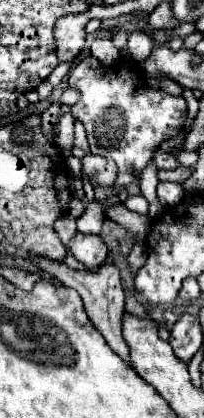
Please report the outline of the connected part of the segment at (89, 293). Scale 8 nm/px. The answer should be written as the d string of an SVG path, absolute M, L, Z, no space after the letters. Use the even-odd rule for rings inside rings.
M33 257L33 261L53 273L65 287L71 287L75 289L81 299L83 299L83 307L85 307L85 313L87 317L91 319L91 323L95 325L95 329L105 337L105 341L109 343L109 347L125 361L125 363L131 363L129 361L129 349L125 345L125 339L123 339L123 333L121 333L121 319L123 319L123 311L125 311L125 293L123 293L123 287L121 287L121 277L119 277L119 269L113 265L113 263L105 263L101 269L97 269L95 273L87 273L87 271L73 271L69 269L63 261L49 261L49 259L43 259L43 257Z

